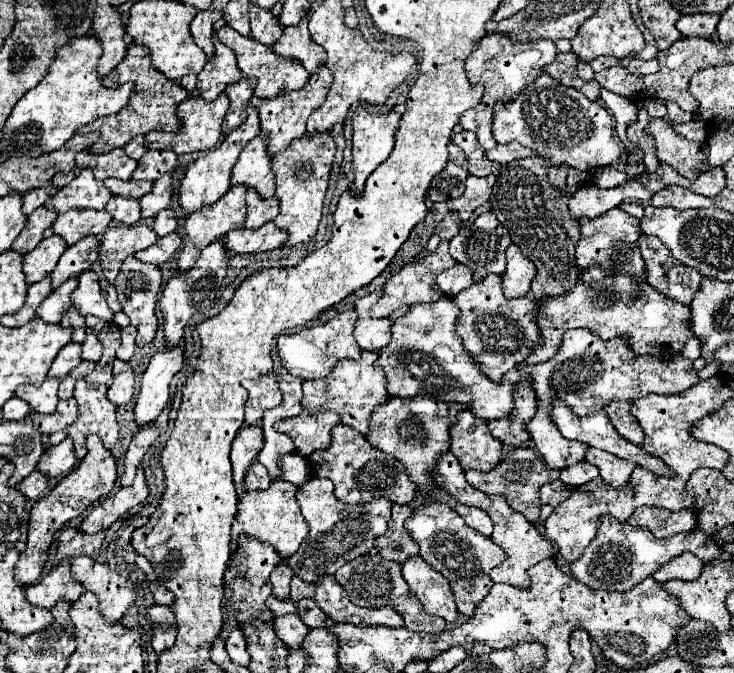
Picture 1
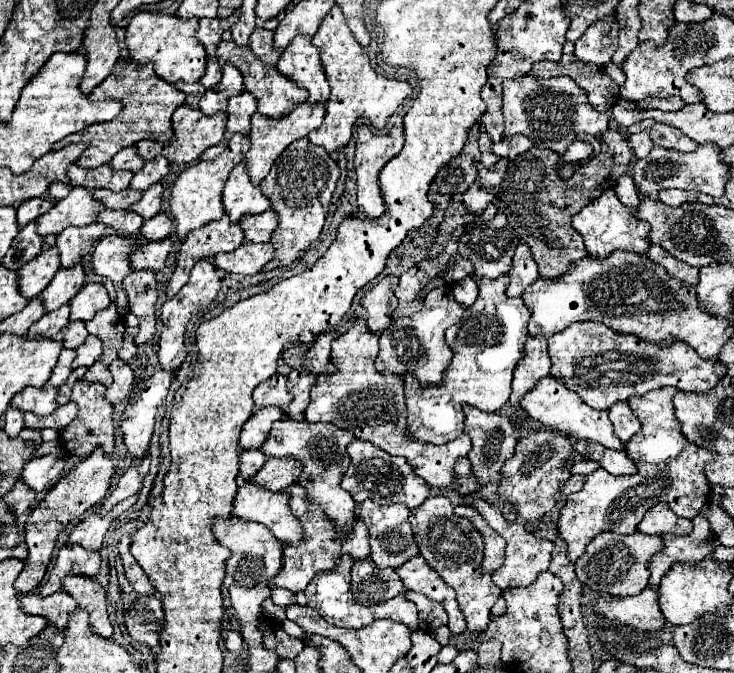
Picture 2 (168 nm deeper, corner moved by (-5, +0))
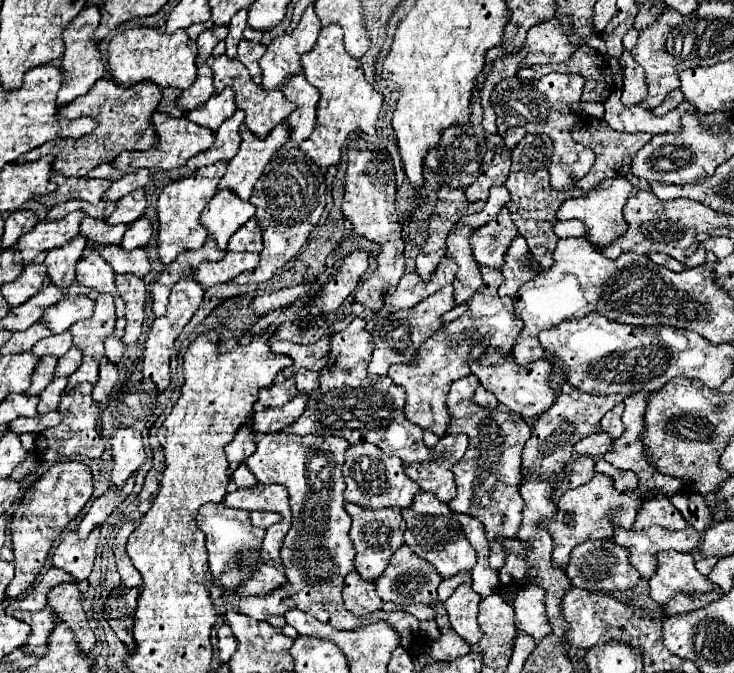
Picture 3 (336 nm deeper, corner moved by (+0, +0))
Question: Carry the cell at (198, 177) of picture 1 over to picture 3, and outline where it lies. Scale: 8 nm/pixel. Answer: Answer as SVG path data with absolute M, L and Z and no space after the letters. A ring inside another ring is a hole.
M213 163L213 165L201 167L191 177L169 183L161 191L159 201L157 201L157 219L159 219L157 253L159 253L159 259L163 261L163 265L173 263L179 257L179 253L183 253L183 251L189 251L189 249L195 251L195 249L203 247L203 243L207 239L207 231L199 223L199 217L201 217L201 211L205 209L205 205L215 195L217 183L223 177L225 169L227 169L227 163Z

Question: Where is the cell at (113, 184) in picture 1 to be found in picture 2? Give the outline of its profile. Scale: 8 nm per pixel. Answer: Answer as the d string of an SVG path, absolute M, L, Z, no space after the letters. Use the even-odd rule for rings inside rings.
M130 187L120 193L114 193L110 189L92 189L90 193L110 209L128 209L132 203L136 203L142 197L142 191L136 191Z

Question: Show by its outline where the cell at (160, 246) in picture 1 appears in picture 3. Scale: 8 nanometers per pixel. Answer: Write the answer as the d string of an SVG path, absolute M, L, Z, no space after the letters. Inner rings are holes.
M105 245L101 249L101 257L107 259L111 269L121 275L135 275L143 277L149 273L149 257L147 257L147 247L139 247L133 251L123 251L121 247L115 245Z

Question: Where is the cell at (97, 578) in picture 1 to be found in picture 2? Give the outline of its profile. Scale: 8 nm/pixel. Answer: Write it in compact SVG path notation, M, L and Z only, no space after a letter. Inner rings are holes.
M68 575L62 581L62 589L68 591L78 601L78 605L90 613L90 623L98 635L112 637L114 625L108 613L110 597L104 585L88 575Z

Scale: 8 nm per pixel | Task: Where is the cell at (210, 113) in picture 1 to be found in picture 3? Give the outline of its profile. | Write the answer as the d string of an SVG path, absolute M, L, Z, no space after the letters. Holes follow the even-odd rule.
M153 113L151 115L151 123L155 127L155 133L157 133L157 145L153 145L149 151L127 151L127 153L121 153L115 161L113 161L113 167L123 171L123 173L131 173L135 169L151 169L151 171L171 171L171 169L177 169L177 167L183 167L187 163L189 157L201 153L201 151L207 151L213 141L215 141L215 135L213 131L201 127L201 125L195 125L191 121L187 121L185 117L181 119L173 119L169 115L163 115L163 113Z

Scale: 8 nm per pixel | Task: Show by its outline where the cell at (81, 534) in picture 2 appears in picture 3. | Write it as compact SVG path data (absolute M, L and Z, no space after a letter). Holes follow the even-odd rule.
M95 529L85 541L81 541L75 531L67 533L63 537L63 541L59 543L59 547L55 549L51 563L57 569L63 569L69 575L73 575L75 583L81 583L83 579L89 577L89 573L93 569L97 537L99 537L99 529Z

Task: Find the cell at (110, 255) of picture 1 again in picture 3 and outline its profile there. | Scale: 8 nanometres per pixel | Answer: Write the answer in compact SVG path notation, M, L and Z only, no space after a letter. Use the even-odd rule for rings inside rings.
M91 249L87 253L87 257L83 257L77 263L75 271L77 271L77 283L79 285L97 289L99 293L111 293L113 299L115 299L115 307L117 307L117 319L125 317L125 303L123 303L123 299L117 293L115 273L111 271L109 263L101 259L99 249Z

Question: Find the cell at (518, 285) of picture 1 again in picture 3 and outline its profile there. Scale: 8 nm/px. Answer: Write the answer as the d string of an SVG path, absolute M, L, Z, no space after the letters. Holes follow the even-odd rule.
M517 235L511 243L511 247L505 253L505 263L501 267L501 273L505 277L503 285L499 287L499 295L507 295L513 297L517 293L517 289L527 283L529 279L537 277L541 271L541 265L535 261L535 257L531 255L525 239L521 235Z

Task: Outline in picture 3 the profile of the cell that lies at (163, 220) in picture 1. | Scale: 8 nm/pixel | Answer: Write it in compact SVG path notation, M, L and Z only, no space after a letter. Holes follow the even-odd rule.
M141 217L139 221L133 221L127 227L127 231L123 235L123 241L121 241L121 249L131 251L131 249L137 249L137 247L145 247L147 241L151 239L151 235L153 235L151 223L145 217Z

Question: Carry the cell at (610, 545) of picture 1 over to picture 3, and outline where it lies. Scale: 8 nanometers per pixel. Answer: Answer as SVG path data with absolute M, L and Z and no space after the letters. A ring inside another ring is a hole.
M607 539L585 541L573 549L571 561L569 561L565 573L573 587L595 591L595 593L613 593L613 591L633 589L641 575L629 565L627 555L629 555L627 549L615 545L613 541L607 541Z

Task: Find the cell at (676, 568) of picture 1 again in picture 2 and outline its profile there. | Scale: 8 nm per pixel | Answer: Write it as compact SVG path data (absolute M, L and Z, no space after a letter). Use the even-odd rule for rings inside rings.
M696 515L693 522L693 529L690 535L678 537L678 535L662 535L664 549L652 557L648 563L650 569L650 585L658 587L660 579L672 569L674 563L700 563L702 559L710 557L714 551L714 537L710 531L710 523L706 517Z

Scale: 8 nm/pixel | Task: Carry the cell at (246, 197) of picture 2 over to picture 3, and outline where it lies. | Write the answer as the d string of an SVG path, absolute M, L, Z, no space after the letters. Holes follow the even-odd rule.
M219 191L201 213L201 225L205 225L207 235L217 241L221 251L227 251L229 237L243 227L255 215L255 207L249 201L239 199L231 191Z

